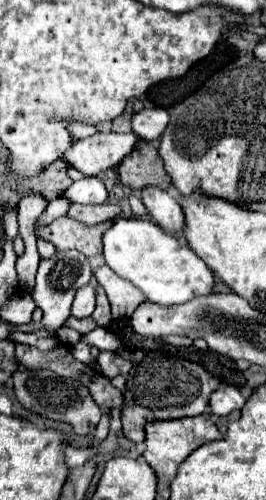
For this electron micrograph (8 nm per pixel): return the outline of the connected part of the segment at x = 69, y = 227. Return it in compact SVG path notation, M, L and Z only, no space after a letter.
M62 216L50 224L38 226L34 224L34 234L36 238L48 240L56 246L56 250L80 250L88 258L98 256L102 252L102 234L108 230L112 220L96 224L96 226L86 226L80 224L68 216Z

